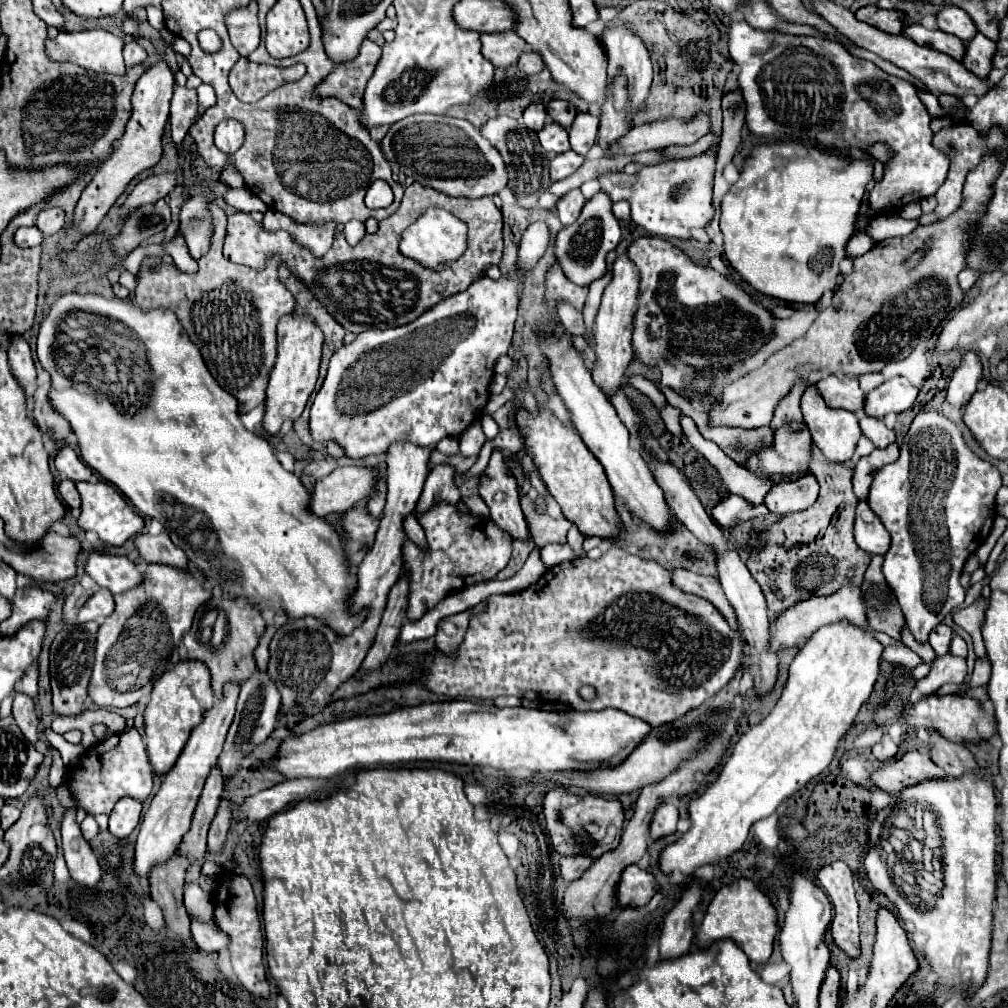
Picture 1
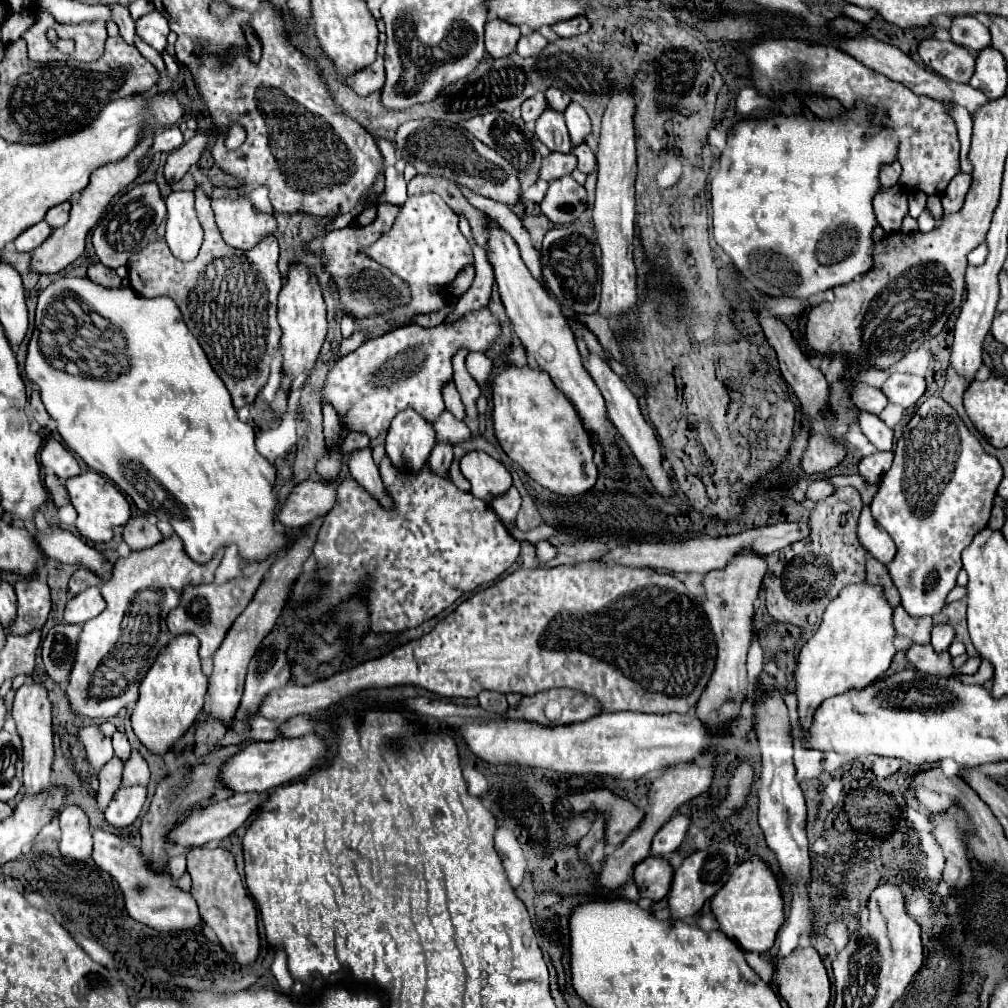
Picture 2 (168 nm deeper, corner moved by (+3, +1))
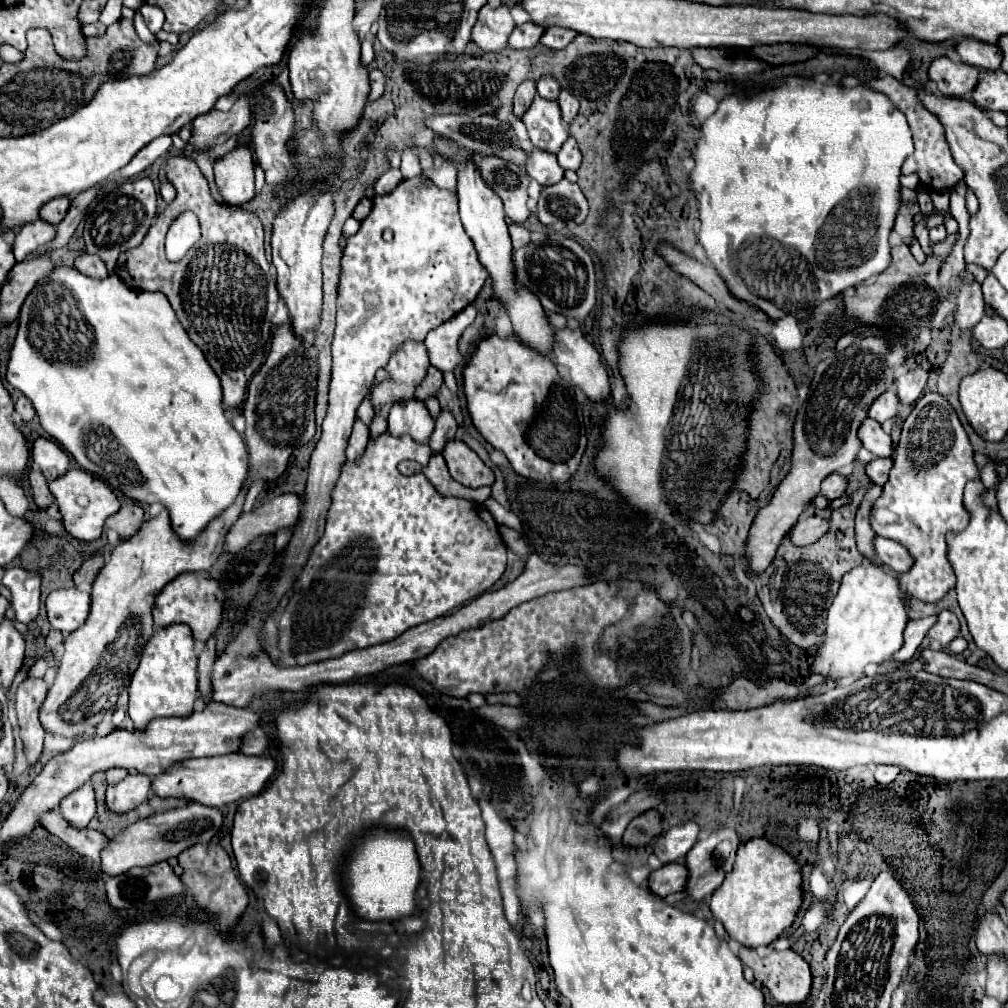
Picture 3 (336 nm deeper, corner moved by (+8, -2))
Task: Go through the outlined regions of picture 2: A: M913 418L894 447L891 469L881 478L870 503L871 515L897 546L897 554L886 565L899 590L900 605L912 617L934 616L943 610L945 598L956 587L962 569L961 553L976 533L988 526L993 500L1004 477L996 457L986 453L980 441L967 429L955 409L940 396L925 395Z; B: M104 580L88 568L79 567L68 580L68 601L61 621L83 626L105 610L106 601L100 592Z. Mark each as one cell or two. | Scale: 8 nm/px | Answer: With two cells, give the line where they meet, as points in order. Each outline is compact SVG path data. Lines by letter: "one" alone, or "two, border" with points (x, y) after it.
A: one
B: two, border (99, 586), (89, 586), (68, 598)

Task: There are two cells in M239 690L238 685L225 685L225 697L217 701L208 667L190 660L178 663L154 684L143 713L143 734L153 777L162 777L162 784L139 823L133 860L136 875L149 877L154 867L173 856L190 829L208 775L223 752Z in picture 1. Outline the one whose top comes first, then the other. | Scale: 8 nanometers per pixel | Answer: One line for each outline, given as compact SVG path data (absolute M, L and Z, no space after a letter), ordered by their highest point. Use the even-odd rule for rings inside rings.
M182 661L158 678L143 713L143 734L153 777L163 777L174 767L192 730L203 722L205 712L211 709L215 701L210 671L197 661Z
M225 685L223 701L216 700L211 709L205 712L203 722L192 730L178 761L162 777L160 789L152 798L148 811L139 823L133 860L133 870L136 875L149 877L154 867L164 864L173 856L184 834L190 829L208 775L219 761L220 753L223 752L228 729L234 719L239 690L238 685Z

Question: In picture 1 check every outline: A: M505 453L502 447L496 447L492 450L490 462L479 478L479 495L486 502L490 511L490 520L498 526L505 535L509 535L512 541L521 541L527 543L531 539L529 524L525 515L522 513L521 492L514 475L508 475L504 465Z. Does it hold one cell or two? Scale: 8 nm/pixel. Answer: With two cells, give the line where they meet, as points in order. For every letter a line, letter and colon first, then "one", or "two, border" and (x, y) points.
A: one

